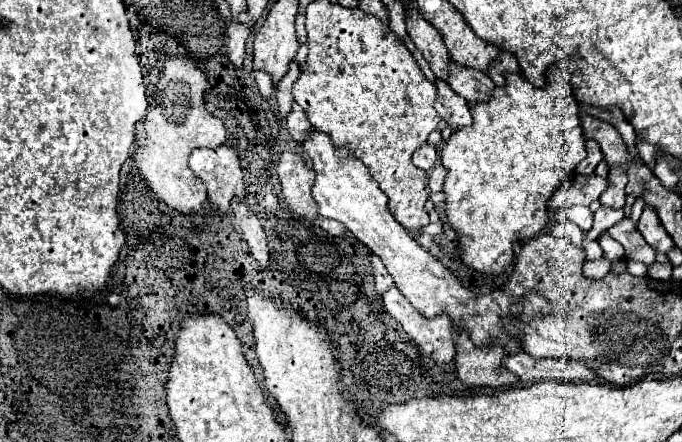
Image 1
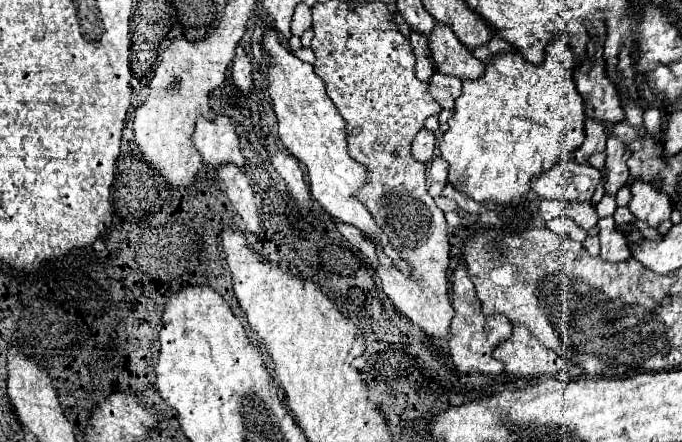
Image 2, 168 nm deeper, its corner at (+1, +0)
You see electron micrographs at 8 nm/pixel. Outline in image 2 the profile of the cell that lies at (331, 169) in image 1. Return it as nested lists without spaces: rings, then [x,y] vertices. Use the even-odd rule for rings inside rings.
[[[265,31],[263,37],[263,49],[269,53],[269,95],[273,99],[273,109],[275,115],[279,119],[279,137],[283,141],[283,145],[307,167],[307,175],[309,175],[309,187],[311,187],[311,195],[313,199],[337,221],[345,223],[345,225],[353,225],[357,227],[365,237],[369,239],[377,239],[379,245],[383,247],[383,253],[393,261],[393,265],[403,271],[405,275],[409,275],[409,263],[405,259],[399,257],[399,251],[389,243],[389,237],[383,233],[383,229],[375,223],[375,219],[371,217],[369,209],[359,201],[357,191],[367,183],[367,169],[357,163],[355,159],[351,159],[349,149],[347,149],[347,133],[345,133],[345,121],[343,117],[337,113],[333,101],[327,97],[325,93],[325,85],[323,81],[315,75],[313,65],[303,63],[301,59],[297,59],[293,53],[289,53],[281,43],[275,31]]]

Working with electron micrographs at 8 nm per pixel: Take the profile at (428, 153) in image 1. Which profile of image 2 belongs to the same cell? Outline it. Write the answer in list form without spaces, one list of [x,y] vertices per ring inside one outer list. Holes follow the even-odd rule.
[[[421,129],[417,133],[417,137],[413,139],[411,153],[421,163],[429,163],[431,157],[433,157],[433,153],[435,153],[435,135],[431,131],[427,131],[427,129]]]

